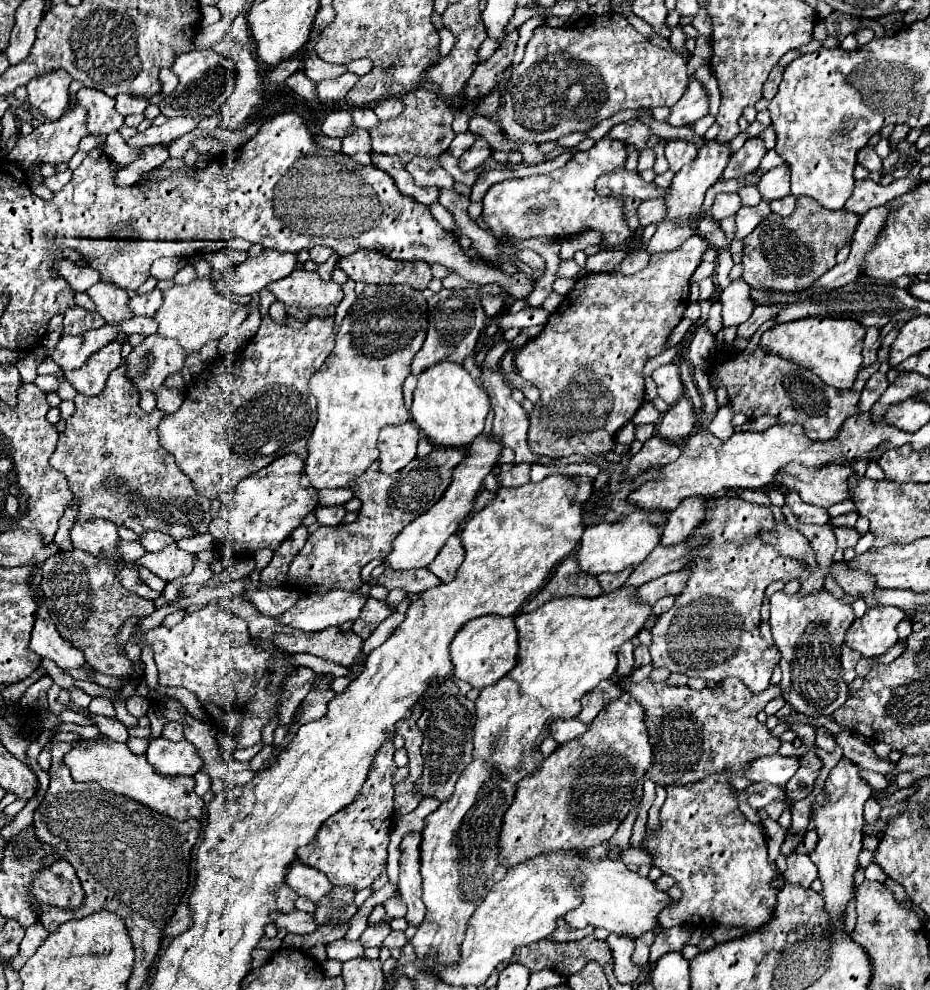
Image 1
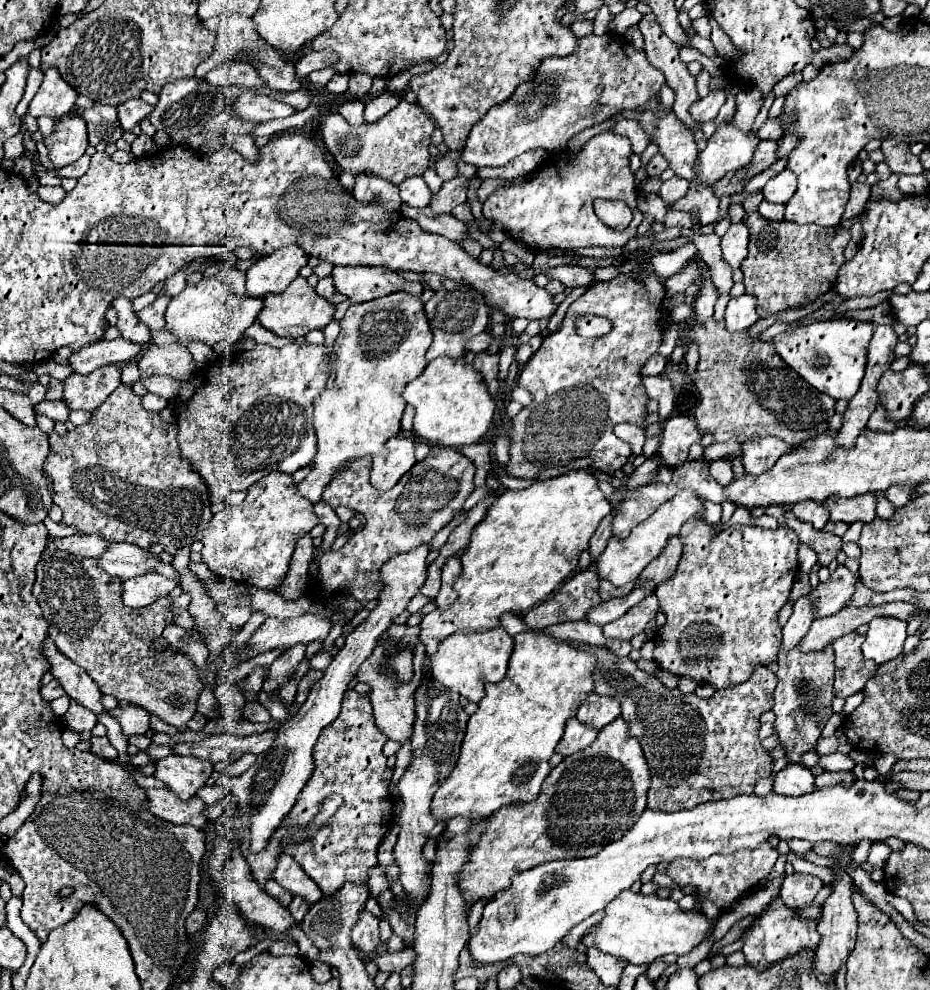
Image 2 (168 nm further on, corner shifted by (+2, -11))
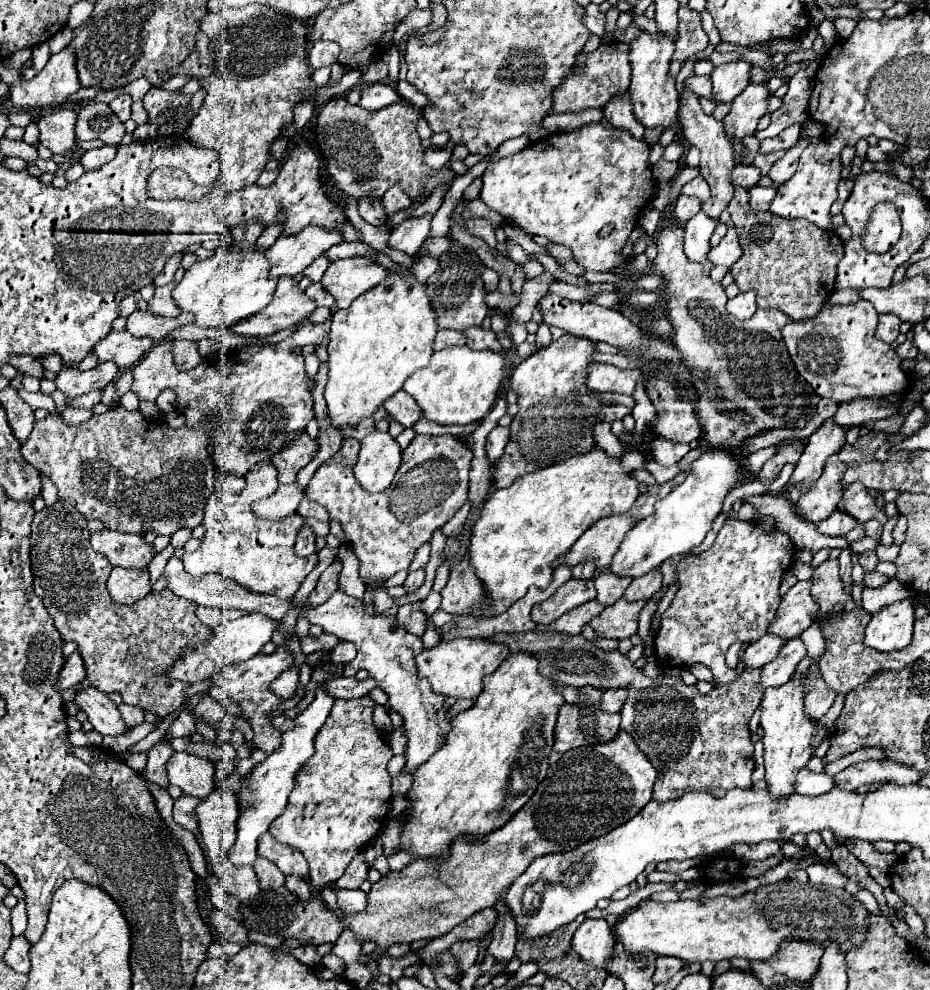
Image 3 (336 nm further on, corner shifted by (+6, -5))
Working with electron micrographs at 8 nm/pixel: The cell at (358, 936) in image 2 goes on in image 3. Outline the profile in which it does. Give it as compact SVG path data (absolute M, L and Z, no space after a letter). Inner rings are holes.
M335 889L335 893L337 893L337 903L339 903L343 913L353 915L353 913L365 911L367 895L361 889L353 889L353 891L349 891L349 889Z

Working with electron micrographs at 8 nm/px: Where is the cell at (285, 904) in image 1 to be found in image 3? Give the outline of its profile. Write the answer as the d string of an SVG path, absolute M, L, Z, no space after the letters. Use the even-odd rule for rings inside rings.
M267 859L255 861L255 873L261 889L281 889L285 883L285 875L281 875L281 871L273 867L273 863L267 863Z

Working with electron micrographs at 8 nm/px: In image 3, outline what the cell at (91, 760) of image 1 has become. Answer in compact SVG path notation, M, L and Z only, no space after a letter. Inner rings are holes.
M181 795L179 799L175 799L173 805L173 819L175 823L179 823L183 829L197 833L197 817L195 817L195 807L201 803L201 799L197 797L189 797L189 795Z

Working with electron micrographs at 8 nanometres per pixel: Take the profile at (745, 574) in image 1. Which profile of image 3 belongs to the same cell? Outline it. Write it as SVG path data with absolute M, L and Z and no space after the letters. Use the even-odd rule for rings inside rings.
M727 519L723 529L717 533L717 539L711 549L691 555L679 561L677 565L677 581L679 591L675 593L671 605L663 613L661 629L655 635L655 659L661 667L691 667L695 663L703 663L713 673L713 685L729 685L739 677L737 669L731 669L725 663L727 649L735 643L753 643L761 635L767 633L769 625L773 623L777 615L777 607L781 603L779 585L783 573L791 567L791 561L795 561L795 547L779 529L763 531L753 521L739 521L739 519Z

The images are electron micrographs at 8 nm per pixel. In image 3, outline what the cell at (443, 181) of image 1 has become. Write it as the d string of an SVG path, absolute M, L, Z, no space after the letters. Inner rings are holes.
M397 183L395 187L391 187L391 189L383 195L383 205L385 205L385 213L391 215L391 213L395 213L395 211L399 211L399 209L409 207L409 205L411 205L411 199L409 199L409 195L403 191L401 183Z

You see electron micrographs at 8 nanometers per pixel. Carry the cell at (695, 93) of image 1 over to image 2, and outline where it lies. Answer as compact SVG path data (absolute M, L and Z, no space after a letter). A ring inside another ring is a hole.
M715 89L715 91L711 91L707 97L699 99L691 107L691 115L693 115L695 121L707 123L707 121L711 121L711 119L717 117L717 113L719 113L719 109L721 109L721 105L725 101L727 101L727 93L723 89Z

